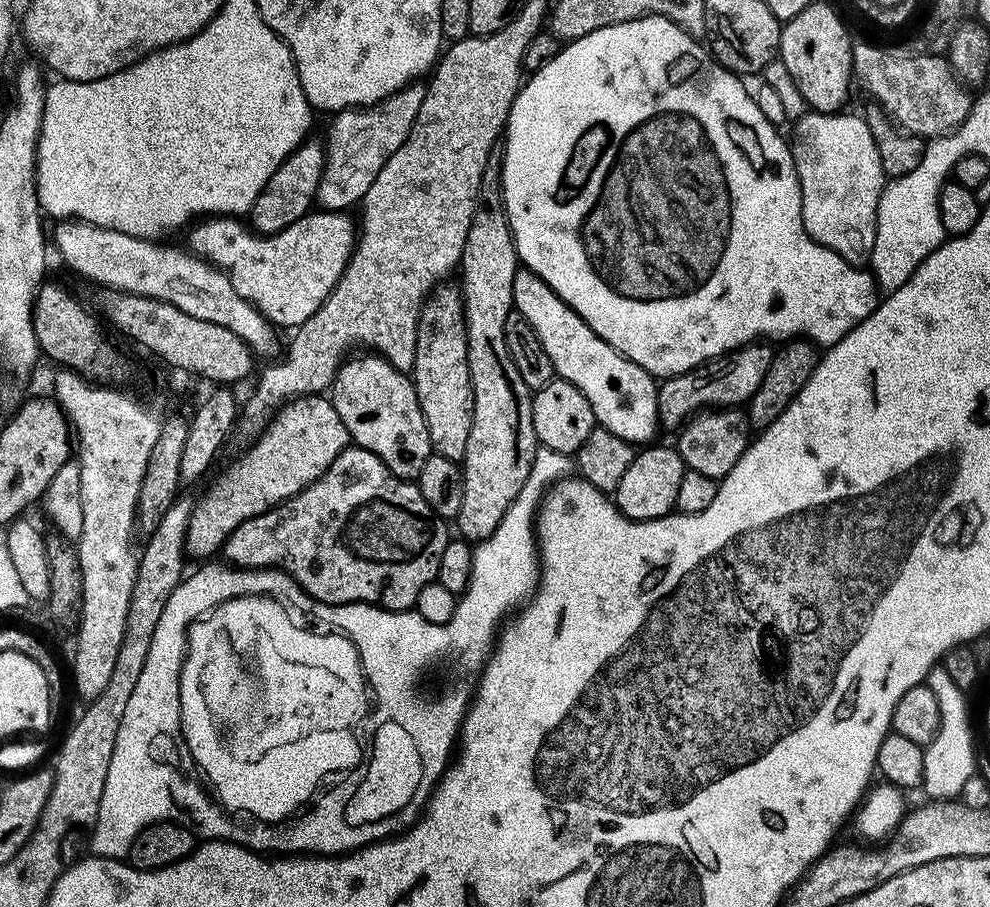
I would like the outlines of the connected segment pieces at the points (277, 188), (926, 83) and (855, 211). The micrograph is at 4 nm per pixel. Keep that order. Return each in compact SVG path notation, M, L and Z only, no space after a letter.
M309 138L276 167L271 178L255 193L250 213L251 227L261 236L272 236L309 215L323 173L324 144Z
M853 43L855 83L861 84L872 95L871 99L905 132L921 138L935 138L952 132L970 114L973 93L968 93L971 91L956 77L944 56L927 56L904 48Z
M808 110L795 121L790 147L796 173L800 179L800 209L804 230L812 240L834 250L846 262L864 266L871 261L876 241L876 211L886 183L884 167L867 119L863 115L847 116L847 111L818 112Z

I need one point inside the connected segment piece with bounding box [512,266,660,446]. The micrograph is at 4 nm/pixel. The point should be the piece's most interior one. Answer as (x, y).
(622, 394)

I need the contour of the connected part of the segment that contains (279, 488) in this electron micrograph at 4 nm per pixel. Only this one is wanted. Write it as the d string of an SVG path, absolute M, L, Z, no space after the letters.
M313 394L311 396L298 396L295 400L289 400L275 410L274 415L263 425L260 437L213 482L208 488L208 493L196 500L192 516L189 518L189 528L185 534L185 553L189 557L197 556L200 562L221 551L224 543L250 518L254 518L263 512L269 512L272 508L277 508L284 500L289 500L291 496L310 486L338 458L342 449L349 447L350 437L346 430L346 422L338 418L338 410L334 410L331 399L324 394Z

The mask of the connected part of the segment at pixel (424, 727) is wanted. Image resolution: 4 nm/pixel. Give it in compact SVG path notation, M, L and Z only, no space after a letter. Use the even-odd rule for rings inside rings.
M537 447L528 480L522 486L518 498L514 498L510 510L506 510L506 518L498 522L498 530L494 530L490 538L479 541L473 547L472 577L468 589L455 601L452 616L445 624L428 620L415 610L392 612L388 608L377 608L375 604L314 603L312 597L300 589L300 584L289 572L278 568L237 568L224 562L208 562L203 565L204 576L189 575L183 579L166 602L158 626L155 627L153 642L150 643L142 674L135 683L134 694L130 695L130 702L126 705L120 737L114 746L109 773L106 774L99 819L112 819L111 828L124 832L94 833L91 851L97 856L127 857L137 829L141 825L153 823L154 818L171 818L205 841L228 840L231 844L241 844L251 852L261 854L345 855L367 844L399 835L410 828L427 805L444 769L453 759L454 745L474 695L474 682L479 681L480 673L484 671L484 665L488 663L497 643L500 619L507 612L515 613L538 587L538 541L534 531L534 517L544 493L557 480L565 479L571 473L568 471L573 471L573 468L569 453ZM265 591L275 599L287 602L292 610L312 606L308 608L310 614L344 625L344 628L352 632L366 660L363 664L364 674L374 701L370 717L373 744L369 752L367 749L359 765L360 784L336 784L335 779L327 779L324 782L324 791L308 794L300 812L296 812L294 820L288 820L284 828L264 828L267 820L237 818L225 811L207 791L204 793L200 789L201 777L198 775L196 761L193 760L180 729L180 675L184 669L184 654L188 650L189 626L213 608L219 608L229 596L242 592Z

